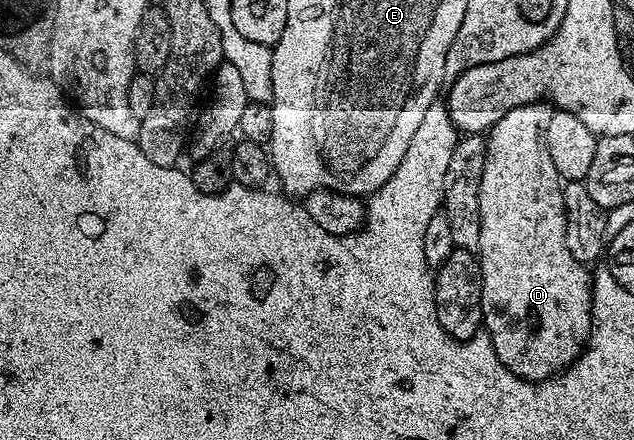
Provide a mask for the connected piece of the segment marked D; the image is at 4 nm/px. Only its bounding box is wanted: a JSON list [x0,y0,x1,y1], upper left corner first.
[478,101,592,383]

